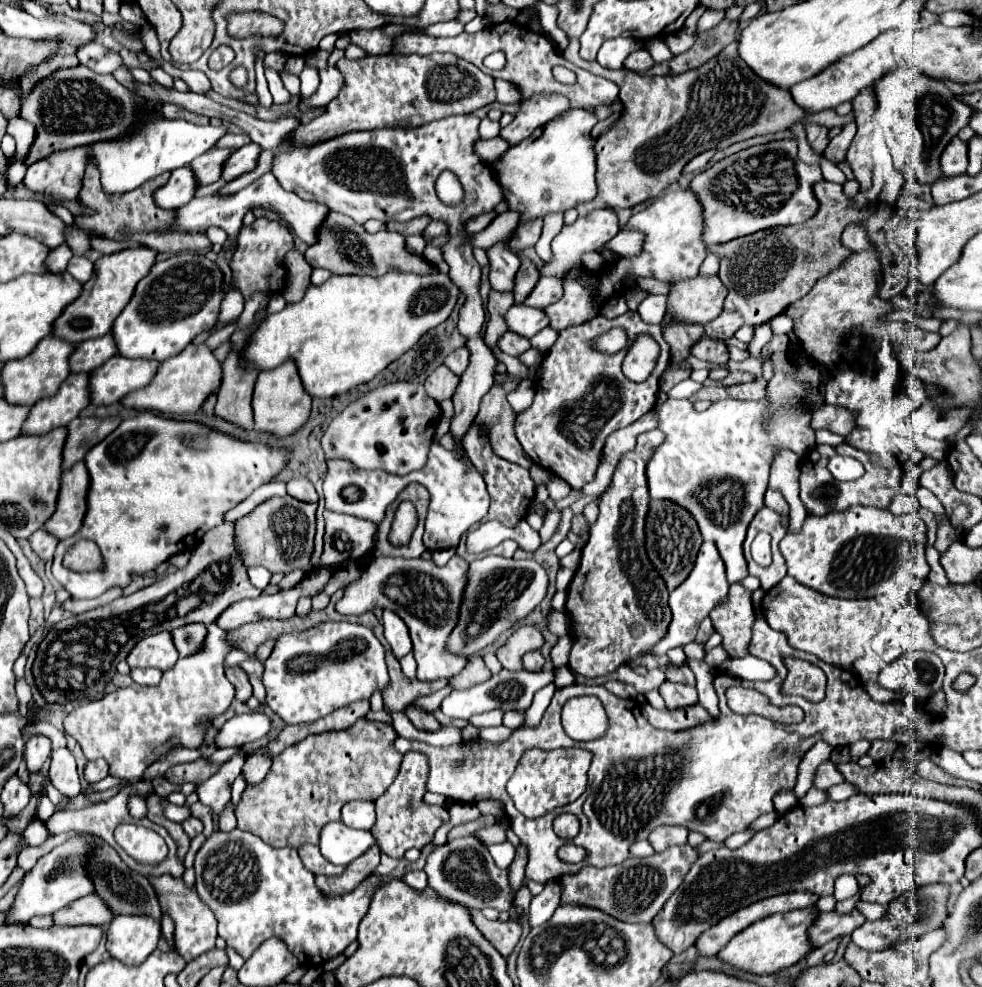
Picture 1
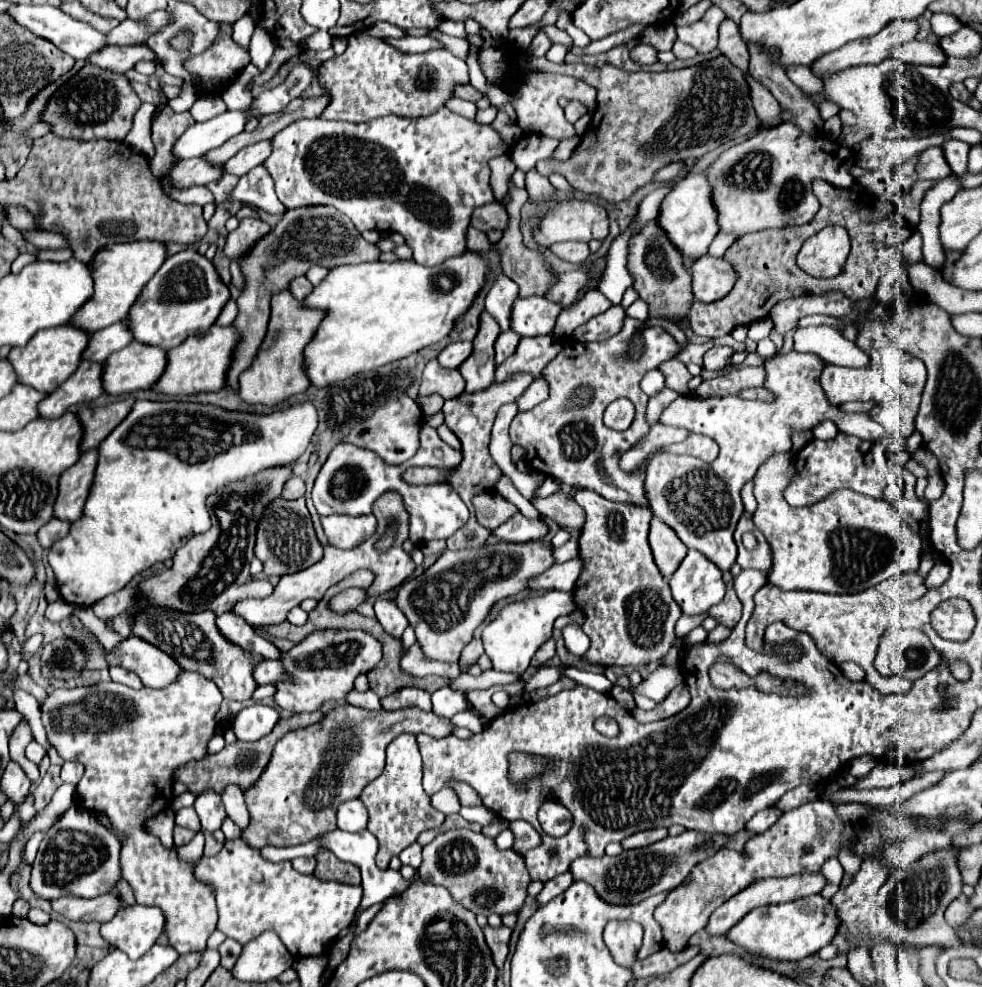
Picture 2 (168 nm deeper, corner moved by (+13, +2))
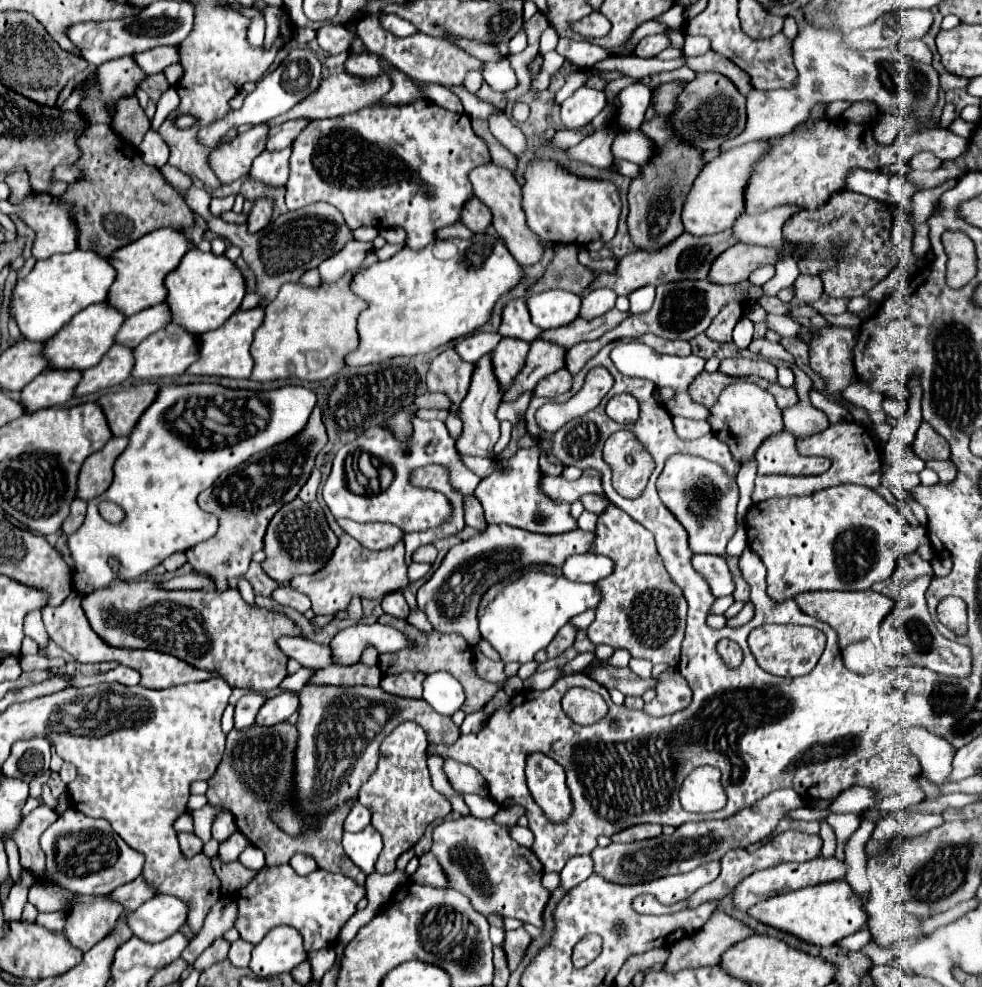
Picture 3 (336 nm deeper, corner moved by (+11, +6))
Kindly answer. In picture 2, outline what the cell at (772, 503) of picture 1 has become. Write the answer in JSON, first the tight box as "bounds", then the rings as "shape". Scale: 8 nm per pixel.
{"bounds":[752,452,922,594],"shape":[[[792,452],[770,456],[754,476],[758,508],[752,520],[772,548],[770,584],[780,590],[854,594],[920,566],[922,536],[910,530],[892,504],[840,488],[808,508],[790,508],[783,492],[794,476]]]}

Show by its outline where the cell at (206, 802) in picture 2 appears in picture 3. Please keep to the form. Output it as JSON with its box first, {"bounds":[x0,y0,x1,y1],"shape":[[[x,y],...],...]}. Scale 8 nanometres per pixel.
{"bounds":[212,810,236,842],"shape":[[[222,810],[222,812],[216,816],[214,824],[212,824],[212,836],[214,836],[218,842],[222,842],[222,840],[226,840],[234,830],[236,830],[236,822],[234,822],[232,814],[230,814],[228,810]]]}

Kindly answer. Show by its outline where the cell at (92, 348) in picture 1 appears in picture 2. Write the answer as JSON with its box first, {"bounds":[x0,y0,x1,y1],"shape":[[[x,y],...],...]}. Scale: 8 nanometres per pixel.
{"bounds":[84,322,134,362],"shape":[[[118,322],[114,326],[98,330],[90,338],[90,346],[86,348],[84,360],[90,358],[94,362],[104,362],[112,352],[122,350],[132,340],[134,340],[134,336],[132,336],[132,330],[130,330],[128,322]]]}

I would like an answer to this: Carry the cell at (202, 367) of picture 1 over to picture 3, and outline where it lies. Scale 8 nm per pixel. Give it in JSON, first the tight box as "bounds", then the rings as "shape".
{"bounds":[186,308,264,378],"shape":[[[252,308],[252,310],[238,310],[236,316],[228,318],[224,326],[210,330],[200,336],[200,360],[196,360],[186,374],[196,374],[196,376],[226,376],[226,378],[250,378],[252,374],[252,356],[250,356],[250,344],[254,340],[256,328],[264,320],[264,310],[262,308]]]}

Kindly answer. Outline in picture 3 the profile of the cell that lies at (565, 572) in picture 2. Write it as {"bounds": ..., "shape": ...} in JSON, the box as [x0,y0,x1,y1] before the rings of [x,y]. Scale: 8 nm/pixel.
{"bounds":[562,554,612,582],"shape":[[[574,554],[566,558],[562,576],[572,582],[598,582],[612,572],[612,560],[598,554]]]}

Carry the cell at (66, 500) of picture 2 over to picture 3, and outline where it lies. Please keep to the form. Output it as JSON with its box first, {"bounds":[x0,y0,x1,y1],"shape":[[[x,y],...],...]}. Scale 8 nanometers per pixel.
{"bounds":[76,438,128,502],"shape":[[[110,438],[110,442],[94,452],[80,468],[78,474],[78,488],[76,498],[90,502],[92,498],[100,496],[112,482],[112,464],[120,456],[120,452],[126,448],[128,438]]]}

